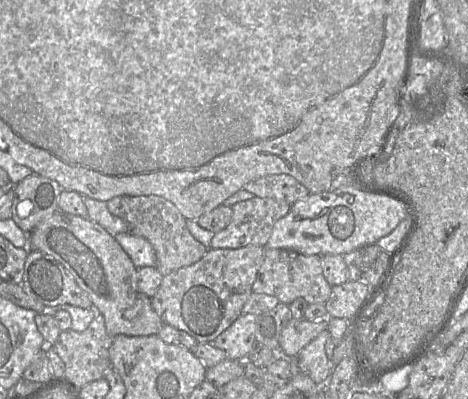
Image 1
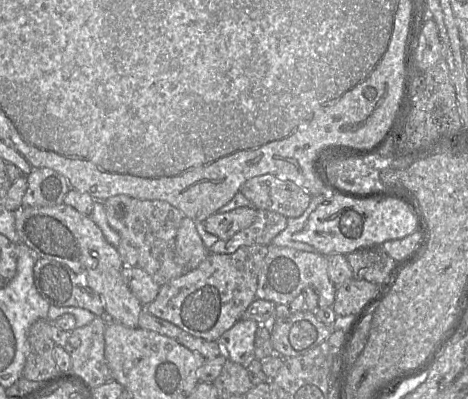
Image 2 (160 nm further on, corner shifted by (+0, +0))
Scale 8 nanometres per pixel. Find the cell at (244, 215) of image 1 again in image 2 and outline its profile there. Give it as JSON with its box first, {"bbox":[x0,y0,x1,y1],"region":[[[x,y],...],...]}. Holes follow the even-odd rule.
{"bbox":[209,210,287,253],"region":[[[257,210],[255,221],[228,240],[219,239],[209,248],[209,253],[233,253],[248,245],[269,245],[287,225],[287,218],[268,210]]]}

